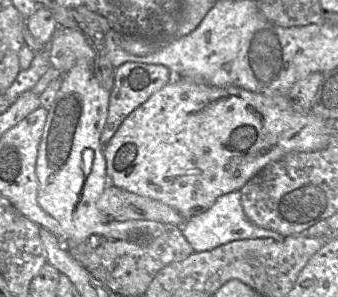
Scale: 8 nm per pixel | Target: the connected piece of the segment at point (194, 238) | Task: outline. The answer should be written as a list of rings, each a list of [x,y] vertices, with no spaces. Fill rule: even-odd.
[[[233,191],[220,196],[206,212],[187,219],[186,223],[179,229],[194,252],[209,251],[235,240],[272,238],[281,241],[285,238],[273,230],[255,225],[246,217],[241,204],[240,191]]]

